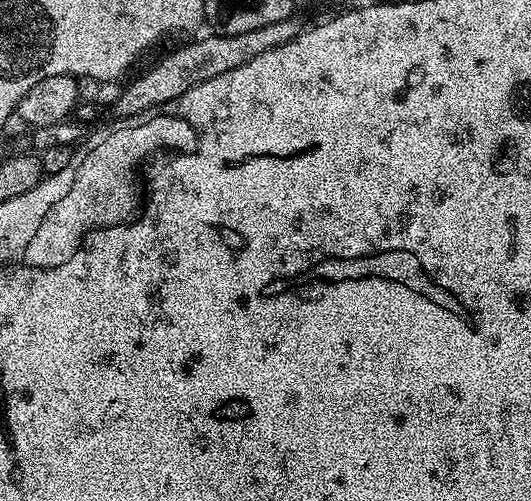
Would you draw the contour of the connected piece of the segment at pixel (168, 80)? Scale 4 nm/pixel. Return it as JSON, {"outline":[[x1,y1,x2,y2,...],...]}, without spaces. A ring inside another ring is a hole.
{"outline":[[296,19,266,23,266,27,257,27,254,31,242,31,242,35,207,35,192,41,189,45,180,45,172,49,161,61,156,61,141,77,136,77,116,97,112,109,117,118,142,115,146,111,157,108,171,101,176,101,190,87,198,83,206,83,206,79,214,79,217,75,226,75,226,71,234,71,234,67,242,67,242,63,250,63,254,55,262,55,262,51,270,51,274,47,282,47,287,41,295,39,301,32,302,25]]}

